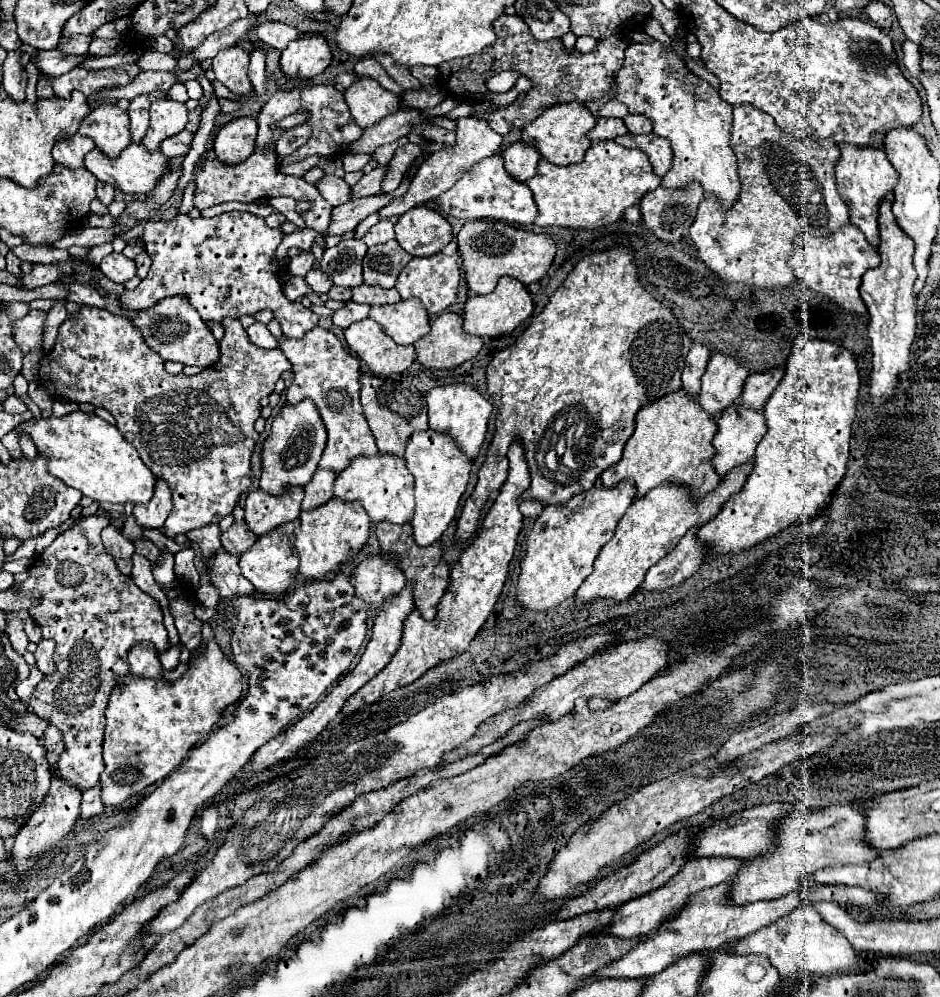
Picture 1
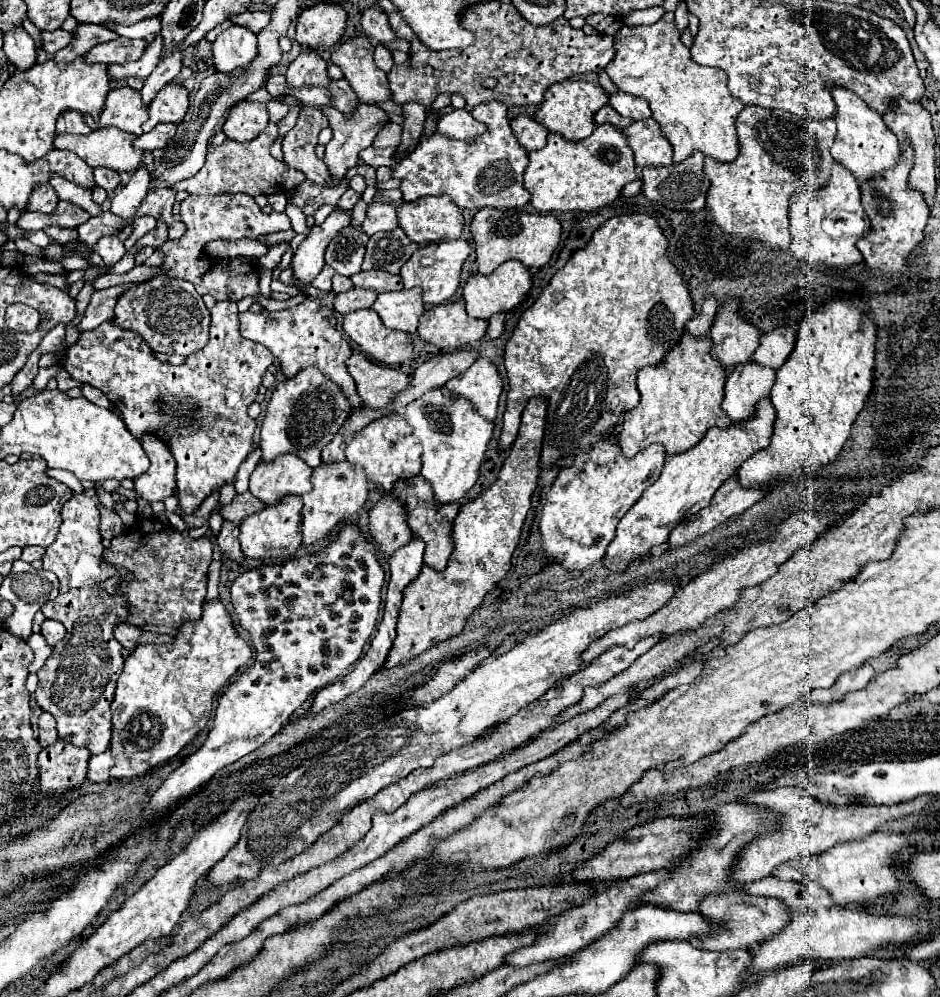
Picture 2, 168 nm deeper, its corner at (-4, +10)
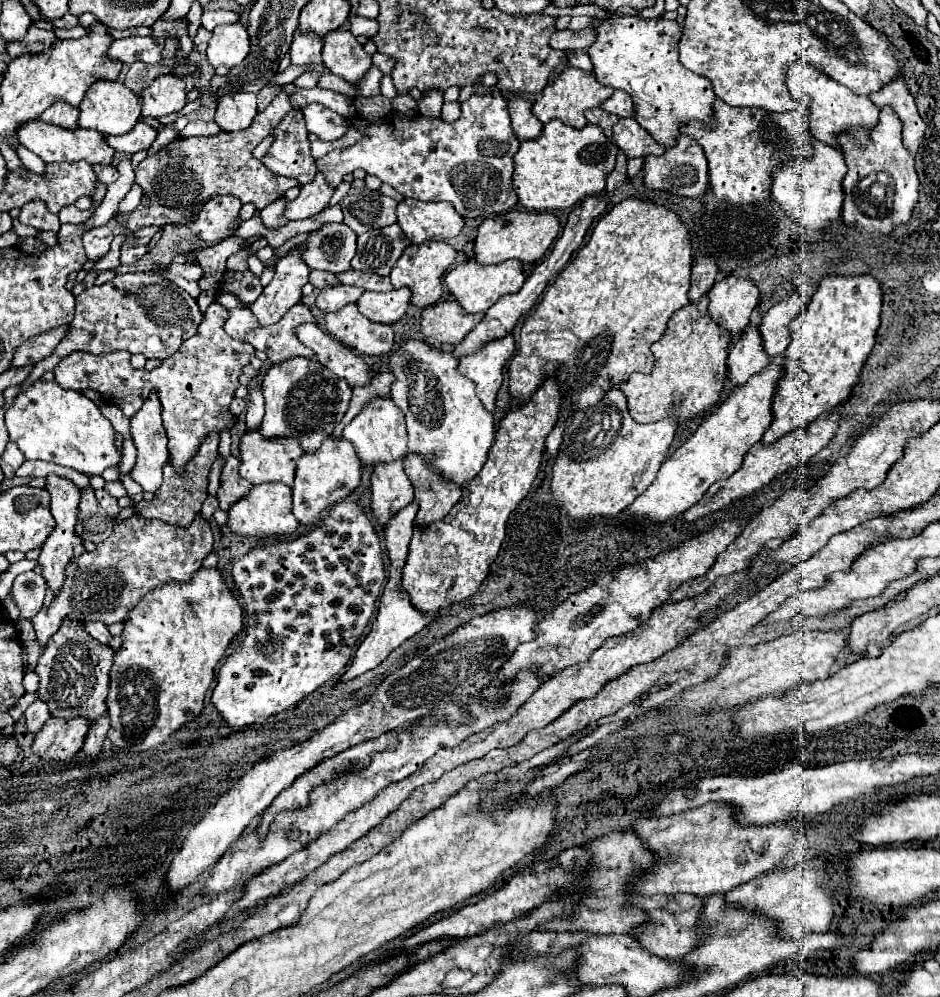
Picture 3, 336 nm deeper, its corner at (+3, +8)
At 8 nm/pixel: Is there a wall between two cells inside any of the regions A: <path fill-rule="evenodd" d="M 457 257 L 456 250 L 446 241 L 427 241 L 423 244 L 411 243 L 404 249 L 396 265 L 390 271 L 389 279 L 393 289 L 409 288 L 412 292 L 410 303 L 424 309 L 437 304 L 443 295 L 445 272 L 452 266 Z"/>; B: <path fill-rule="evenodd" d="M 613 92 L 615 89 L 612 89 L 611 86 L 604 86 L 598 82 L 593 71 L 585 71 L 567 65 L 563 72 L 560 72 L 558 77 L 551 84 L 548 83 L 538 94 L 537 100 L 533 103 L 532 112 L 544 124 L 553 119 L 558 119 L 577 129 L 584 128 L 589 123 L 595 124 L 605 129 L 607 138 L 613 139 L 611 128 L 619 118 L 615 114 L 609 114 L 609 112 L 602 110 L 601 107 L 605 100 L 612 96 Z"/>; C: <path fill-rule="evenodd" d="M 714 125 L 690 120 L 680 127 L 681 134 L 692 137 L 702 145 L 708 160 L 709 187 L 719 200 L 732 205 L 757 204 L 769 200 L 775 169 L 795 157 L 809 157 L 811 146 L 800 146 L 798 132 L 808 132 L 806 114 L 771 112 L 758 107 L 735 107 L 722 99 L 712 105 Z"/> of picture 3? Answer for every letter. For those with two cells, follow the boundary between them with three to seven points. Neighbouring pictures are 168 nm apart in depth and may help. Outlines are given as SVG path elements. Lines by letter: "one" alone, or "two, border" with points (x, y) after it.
A: one
B: two, border (600, 107), (592, 107), (584, 113), (585, 118), (589, 122)
C: one

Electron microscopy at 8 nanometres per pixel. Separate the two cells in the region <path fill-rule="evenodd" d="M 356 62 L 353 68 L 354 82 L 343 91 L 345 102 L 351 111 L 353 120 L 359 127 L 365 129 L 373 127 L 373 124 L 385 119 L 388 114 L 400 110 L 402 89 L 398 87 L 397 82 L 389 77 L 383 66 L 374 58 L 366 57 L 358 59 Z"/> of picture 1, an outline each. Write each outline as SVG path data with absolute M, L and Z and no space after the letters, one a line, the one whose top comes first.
M366 57L364 59L358 59L354 65L354 74L360 74L364 76L370 76L374 78L385 88L385 90L391 93L402 93L402 89L398 87L397 82L389 77L389 74L385 72L385 69L377 60L372 57Z
M355 74L353 84L343 91L353 120L362 129L373 127L388 114L400 110L400 94L385 90L370 76Z

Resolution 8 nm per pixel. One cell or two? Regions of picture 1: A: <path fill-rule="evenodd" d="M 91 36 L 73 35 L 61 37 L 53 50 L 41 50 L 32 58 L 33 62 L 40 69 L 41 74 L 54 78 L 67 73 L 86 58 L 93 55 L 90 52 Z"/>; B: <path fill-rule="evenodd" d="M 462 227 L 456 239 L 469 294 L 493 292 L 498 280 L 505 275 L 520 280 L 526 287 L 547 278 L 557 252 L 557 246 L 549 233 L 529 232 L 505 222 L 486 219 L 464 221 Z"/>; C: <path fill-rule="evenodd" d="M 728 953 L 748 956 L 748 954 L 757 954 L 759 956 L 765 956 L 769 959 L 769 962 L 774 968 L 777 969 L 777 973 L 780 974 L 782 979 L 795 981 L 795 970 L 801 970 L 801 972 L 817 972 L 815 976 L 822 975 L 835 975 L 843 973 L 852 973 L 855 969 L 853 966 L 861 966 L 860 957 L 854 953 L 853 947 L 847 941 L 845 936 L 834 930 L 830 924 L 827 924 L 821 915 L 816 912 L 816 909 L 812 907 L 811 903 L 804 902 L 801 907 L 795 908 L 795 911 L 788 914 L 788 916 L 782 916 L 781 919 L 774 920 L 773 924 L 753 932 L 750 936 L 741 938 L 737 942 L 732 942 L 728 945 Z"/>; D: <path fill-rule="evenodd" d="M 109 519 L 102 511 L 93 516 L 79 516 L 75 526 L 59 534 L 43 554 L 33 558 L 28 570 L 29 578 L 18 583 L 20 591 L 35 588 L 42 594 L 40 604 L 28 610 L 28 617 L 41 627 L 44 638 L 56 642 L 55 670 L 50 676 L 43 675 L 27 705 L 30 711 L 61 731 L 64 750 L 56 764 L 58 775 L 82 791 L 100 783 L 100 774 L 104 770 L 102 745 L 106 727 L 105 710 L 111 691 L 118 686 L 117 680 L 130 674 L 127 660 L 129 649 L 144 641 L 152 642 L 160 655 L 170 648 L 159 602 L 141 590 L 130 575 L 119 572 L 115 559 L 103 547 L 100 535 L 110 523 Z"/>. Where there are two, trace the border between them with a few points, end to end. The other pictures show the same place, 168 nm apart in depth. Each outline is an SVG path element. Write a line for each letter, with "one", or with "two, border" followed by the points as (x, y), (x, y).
A: two, border (56, 49), (68, 54), (89, 52)
B: one
C: one
D: one

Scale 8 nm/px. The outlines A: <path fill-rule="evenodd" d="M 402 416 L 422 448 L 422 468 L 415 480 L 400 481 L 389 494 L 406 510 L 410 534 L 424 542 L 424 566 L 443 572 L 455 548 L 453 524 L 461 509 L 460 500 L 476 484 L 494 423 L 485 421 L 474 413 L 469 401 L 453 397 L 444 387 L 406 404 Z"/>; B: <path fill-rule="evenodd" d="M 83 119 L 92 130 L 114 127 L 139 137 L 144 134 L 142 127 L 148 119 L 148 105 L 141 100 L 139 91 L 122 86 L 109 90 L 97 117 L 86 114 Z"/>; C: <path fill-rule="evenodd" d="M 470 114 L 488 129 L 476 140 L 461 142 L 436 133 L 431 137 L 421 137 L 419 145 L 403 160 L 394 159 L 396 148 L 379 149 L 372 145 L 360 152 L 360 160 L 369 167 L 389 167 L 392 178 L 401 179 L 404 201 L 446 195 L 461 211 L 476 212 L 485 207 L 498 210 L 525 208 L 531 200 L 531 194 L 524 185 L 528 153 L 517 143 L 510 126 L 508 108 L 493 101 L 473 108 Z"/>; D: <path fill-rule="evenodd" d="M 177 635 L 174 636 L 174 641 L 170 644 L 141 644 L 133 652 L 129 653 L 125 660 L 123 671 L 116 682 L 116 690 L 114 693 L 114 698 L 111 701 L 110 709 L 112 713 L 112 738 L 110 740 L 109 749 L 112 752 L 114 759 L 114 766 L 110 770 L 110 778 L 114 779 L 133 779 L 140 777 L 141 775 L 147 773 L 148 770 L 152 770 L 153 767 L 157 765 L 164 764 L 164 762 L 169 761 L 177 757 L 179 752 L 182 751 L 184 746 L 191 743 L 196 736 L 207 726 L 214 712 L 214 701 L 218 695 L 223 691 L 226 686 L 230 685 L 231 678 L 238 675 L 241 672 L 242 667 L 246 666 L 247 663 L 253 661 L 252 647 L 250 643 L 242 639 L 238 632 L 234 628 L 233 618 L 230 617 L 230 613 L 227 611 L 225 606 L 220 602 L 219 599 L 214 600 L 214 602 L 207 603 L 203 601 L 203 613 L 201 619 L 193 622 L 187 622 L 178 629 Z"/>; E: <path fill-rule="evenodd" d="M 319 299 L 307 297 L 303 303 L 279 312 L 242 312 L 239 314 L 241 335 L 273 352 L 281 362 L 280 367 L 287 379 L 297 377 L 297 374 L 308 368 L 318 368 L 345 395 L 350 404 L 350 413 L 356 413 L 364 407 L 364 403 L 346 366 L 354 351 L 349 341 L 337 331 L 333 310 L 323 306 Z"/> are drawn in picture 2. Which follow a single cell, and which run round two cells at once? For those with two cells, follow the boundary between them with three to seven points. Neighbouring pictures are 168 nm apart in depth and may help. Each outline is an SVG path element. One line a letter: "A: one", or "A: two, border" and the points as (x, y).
A: two, border (420, 474), (429, 484), (435, 504), (443, 505), (451, 504), (454, 501), (459, 502)
B: one
C: one
D: one
E: one

